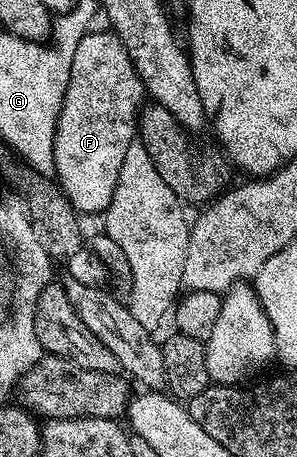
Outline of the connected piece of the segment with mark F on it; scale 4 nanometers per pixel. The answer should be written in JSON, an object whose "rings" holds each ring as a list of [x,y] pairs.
{"rings":[[[90,30],[75,49],[75,57],[69,70],[67,93],[63,97],[53,138],[52,174],[69,204],[82,216],[100,216],[111,205],[115,185],[119,181],[119,169],[123,169],[123,157],[127,157],[127,145],[135,142],[137,117],[147,99],[143,81],[134,69],[133,62],[129,60],[123,41],[112,30],[104,30]]]}

